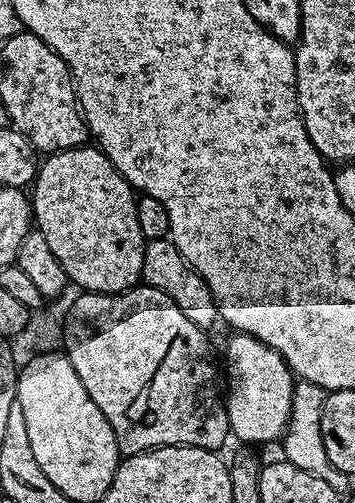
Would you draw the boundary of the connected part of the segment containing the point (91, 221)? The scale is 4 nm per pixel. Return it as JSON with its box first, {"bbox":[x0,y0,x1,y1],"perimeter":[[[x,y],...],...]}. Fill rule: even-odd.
{"bbox":[31,147,147,293],"perimeter":[[[82,147],[79,149],[63,149],[59,153],[48,154],[40,162],[37,177],[31,186],[31,204],[33,207],[33,219],[36,228],[47,239],[51,246],[51,251],[55,251],[55,259],[63,267],[63,271],[68,275],[70,282],[74,286],[78,285],[78,290],[91,293],[124,293],[127,289],[132,289],[142,280],[143,255],[147,244],[143,231],[139,231],[139,215],[137,214],[137,197],[133,186],[125,182],[125,177],[107,159],[107,155],[96,147]]]}

